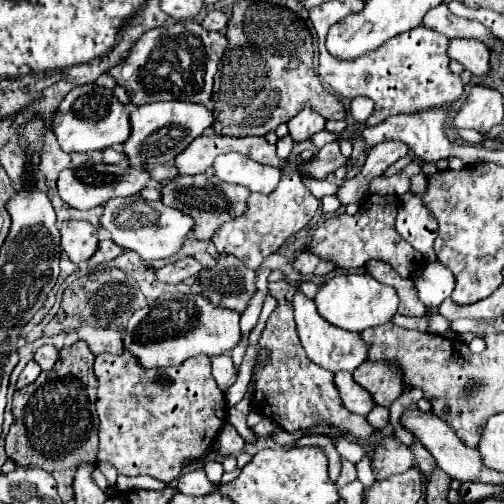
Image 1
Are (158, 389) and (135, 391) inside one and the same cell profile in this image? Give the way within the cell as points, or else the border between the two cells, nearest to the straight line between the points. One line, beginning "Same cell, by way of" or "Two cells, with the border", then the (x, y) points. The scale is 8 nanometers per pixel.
Same cell, by way of (146, 393)

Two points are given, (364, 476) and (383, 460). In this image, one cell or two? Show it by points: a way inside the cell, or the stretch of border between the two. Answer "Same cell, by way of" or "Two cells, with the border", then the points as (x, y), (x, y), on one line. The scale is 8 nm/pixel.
Two cells, with the border (375, 447), (375, 455), (372, 461), (372, 469), (377, 480)

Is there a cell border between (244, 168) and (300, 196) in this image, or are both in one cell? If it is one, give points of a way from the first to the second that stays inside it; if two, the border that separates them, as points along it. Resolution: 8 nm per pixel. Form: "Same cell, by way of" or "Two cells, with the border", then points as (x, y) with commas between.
Two cells, with the border (251, 193), (261, 193), (262, 195), (268, 195), (268, 193), (272, 193), (272, 191), (274, 191), (274, 189), (278, 186), (278, 183), (281, 179)

